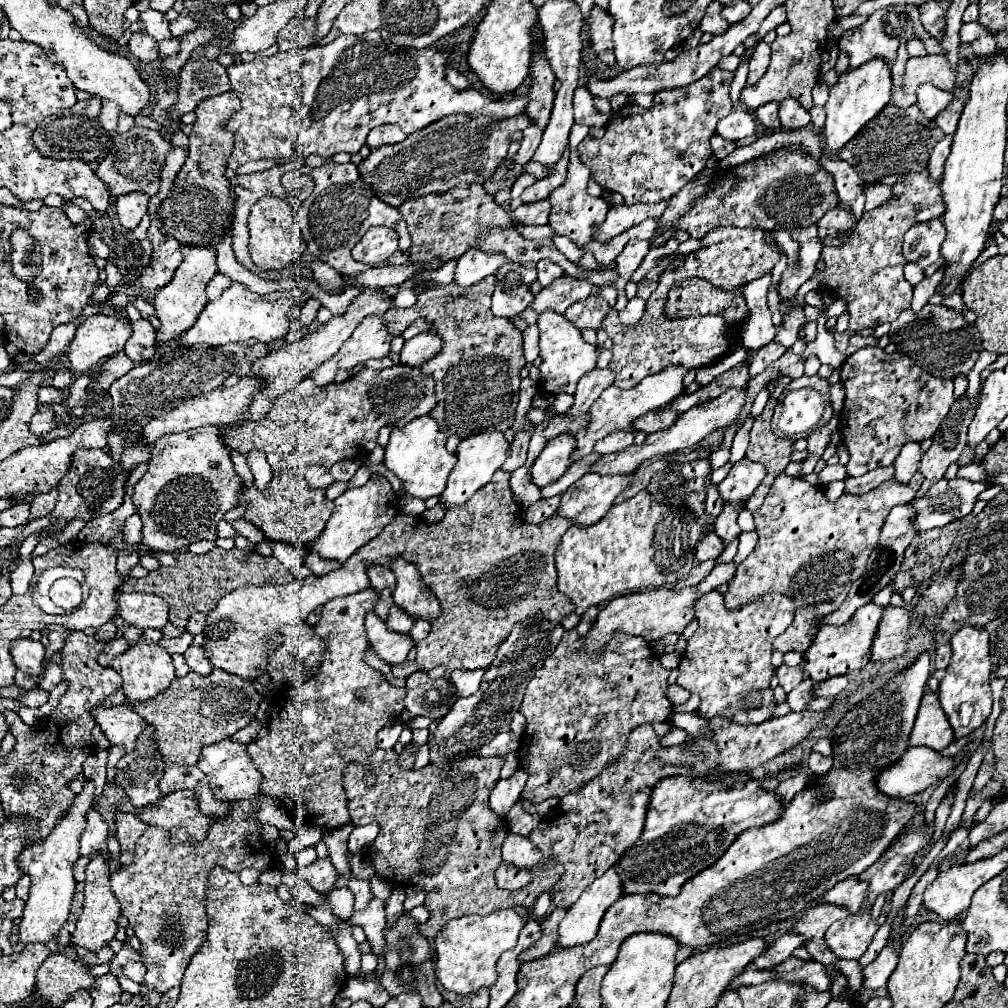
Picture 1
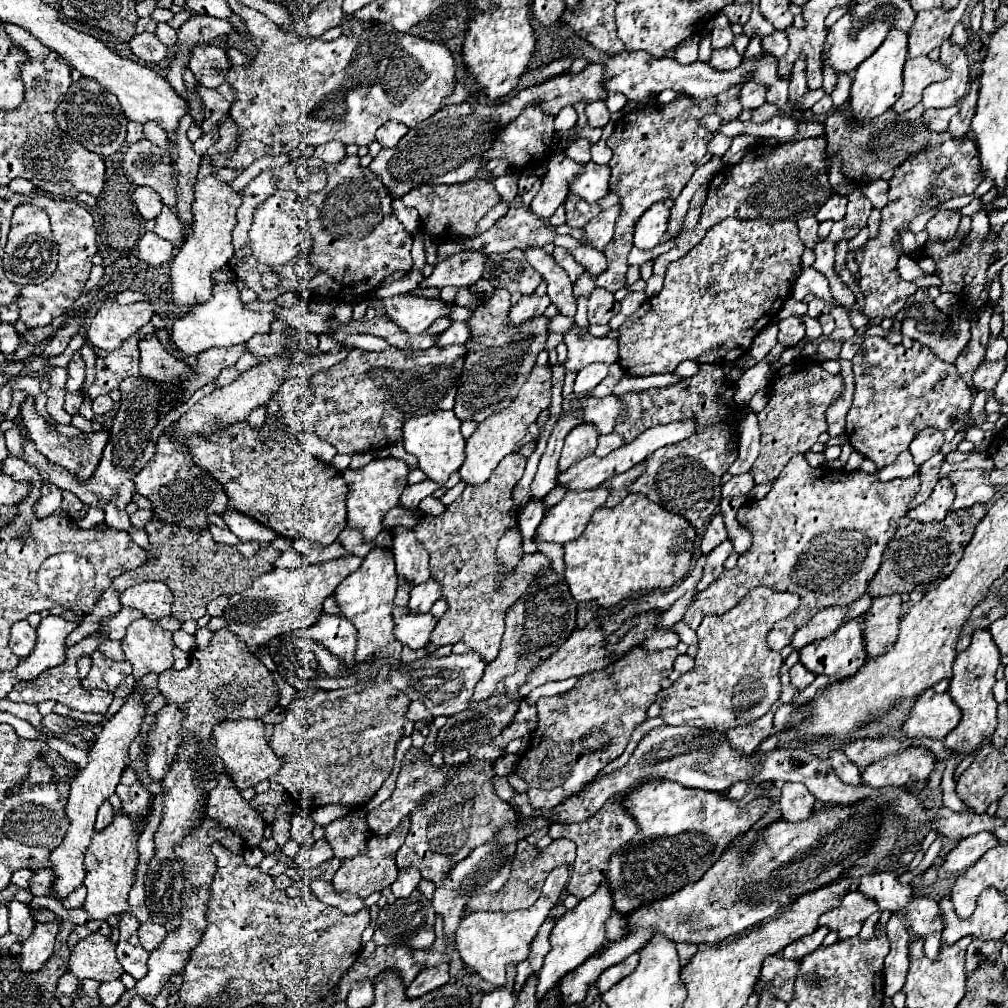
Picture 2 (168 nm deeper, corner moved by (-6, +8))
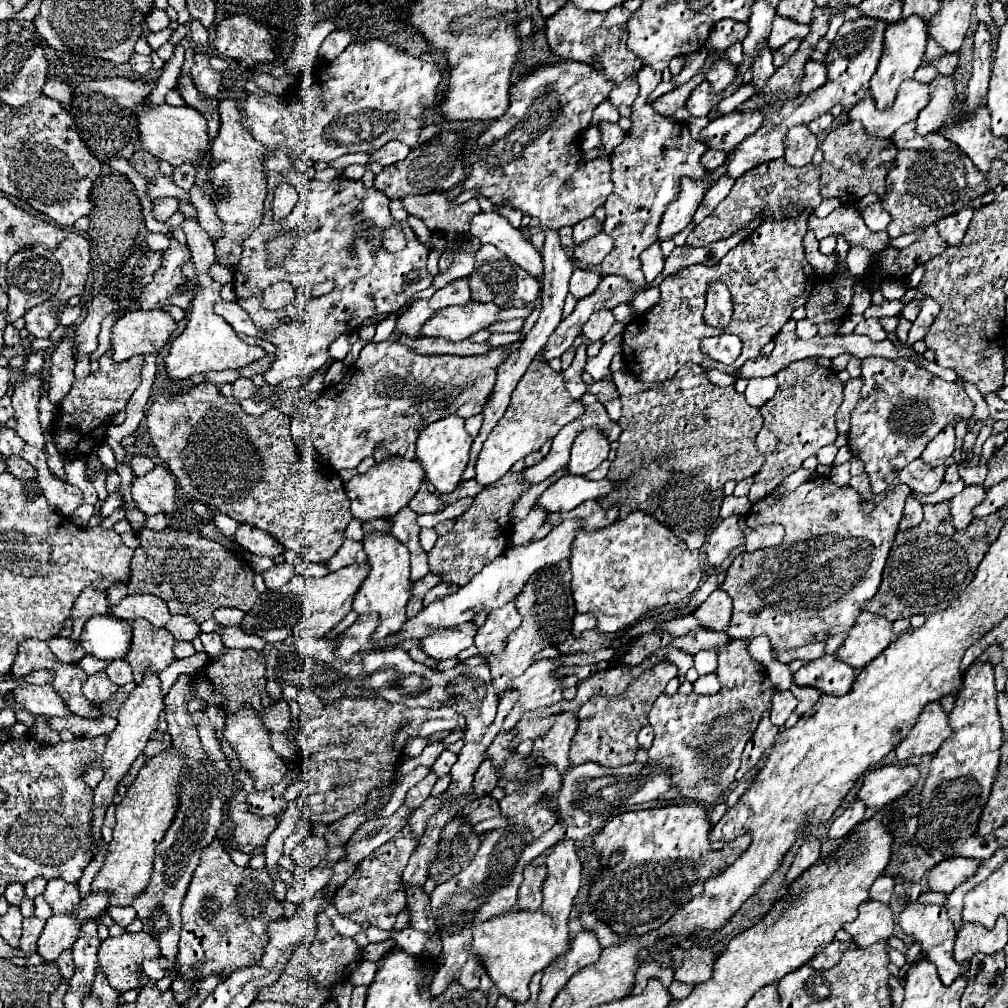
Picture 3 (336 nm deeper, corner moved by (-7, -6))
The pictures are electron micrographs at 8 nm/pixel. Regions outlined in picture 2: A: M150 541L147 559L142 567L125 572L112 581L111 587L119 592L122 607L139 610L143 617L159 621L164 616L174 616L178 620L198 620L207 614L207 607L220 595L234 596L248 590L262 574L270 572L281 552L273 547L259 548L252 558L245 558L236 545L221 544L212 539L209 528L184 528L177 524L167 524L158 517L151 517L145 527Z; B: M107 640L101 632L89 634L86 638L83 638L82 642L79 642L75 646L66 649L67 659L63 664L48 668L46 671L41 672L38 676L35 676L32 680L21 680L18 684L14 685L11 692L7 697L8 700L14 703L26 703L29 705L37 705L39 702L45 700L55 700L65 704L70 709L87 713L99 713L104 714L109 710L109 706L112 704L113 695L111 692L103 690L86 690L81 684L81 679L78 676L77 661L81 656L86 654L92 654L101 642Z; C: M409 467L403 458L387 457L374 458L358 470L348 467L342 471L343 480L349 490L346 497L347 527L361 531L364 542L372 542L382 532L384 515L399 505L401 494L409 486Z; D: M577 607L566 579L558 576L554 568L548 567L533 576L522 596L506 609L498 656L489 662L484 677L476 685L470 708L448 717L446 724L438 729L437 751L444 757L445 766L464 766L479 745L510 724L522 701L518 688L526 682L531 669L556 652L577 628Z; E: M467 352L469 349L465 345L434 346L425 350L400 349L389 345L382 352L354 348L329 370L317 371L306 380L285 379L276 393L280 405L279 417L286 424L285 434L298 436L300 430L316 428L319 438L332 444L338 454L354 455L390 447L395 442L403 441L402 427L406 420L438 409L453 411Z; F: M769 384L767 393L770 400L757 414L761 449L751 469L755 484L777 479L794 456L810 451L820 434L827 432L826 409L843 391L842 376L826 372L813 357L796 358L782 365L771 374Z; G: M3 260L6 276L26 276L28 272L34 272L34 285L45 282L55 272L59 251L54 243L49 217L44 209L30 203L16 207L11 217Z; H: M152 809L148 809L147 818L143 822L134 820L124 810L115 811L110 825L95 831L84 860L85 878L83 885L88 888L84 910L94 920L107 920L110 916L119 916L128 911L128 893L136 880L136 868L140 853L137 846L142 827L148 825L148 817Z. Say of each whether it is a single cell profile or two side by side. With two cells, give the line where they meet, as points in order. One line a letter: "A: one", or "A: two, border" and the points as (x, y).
A: two, border (119, 592), (142, 580), (161, 581), (171, 591), (171, 614)
B: one
C: one
D: one
E: one
F: one
G: one
H: one

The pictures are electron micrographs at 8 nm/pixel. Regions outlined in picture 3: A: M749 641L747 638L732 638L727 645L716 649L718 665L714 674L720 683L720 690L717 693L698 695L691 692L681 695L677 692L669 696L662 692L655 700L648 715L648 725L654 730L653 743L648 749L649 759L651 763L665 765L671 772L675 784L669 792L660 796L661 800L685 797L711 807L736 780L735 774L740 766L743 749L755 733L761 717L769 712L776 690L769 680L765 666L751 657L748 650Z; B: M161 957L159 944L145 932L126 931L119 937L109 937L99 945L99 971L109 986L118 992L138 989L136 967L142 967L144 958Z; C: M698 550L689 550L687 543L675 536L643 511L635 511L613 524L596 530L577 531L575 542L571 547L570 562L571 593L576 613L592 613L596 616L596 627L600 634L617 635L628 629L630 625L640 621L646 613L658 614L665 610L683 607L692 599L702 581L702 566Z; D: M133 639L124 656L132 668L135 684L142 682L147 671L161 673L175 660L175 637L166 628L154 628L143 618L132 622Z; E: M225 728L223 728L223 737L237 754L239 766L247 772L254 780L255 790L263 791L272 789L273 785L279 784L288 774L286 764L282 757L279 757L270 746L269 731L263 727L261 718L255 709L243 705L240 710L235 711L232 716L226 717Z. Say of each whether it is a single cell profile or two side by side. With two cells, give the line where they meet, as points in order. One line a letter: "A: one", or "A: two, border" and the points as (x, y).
A: one
B: one
C: one
D: one
E: one

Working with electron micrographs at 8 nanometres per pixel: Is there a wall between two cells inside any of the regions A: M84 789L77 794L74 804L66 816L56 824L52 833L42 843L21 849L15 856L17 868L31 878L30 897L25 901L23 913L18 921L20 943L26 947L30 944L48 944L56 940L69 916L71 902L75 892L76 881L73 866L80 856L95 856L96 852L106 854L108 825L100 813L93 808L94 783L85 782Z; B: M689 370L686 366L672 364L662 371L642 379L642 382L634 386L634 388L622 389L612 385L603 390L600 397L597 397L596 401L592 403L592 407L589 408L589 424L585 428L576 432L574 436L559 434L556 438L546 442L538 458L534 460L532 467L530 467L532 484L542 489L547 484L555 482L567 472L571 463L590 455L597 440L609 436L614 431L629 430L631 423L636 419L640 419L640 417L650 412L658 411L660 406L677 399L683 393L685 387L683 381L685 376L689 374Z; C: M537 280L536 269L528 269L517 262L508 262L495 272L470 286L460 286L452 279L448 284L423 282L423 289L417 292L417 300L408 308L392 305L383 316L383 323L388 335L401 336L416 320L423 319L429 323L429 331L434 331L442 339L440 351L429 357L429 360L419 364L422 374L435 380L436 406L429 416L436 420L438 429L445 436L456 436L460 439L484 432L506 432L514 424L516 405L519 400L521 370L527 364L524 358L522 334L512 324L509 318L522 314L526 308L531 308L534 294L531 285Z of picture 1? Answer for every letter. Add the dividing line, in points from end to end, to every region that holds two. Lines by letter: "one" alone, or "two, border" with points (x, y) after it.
A: two, border (92, 806), (84, 815), (84, 827), (78, 839), (78, 852), (80, 855)
B: two, border (574, 436), (574, 447), (569, 455), (569, 459), (572, 462)
C: two, border (495, 275), (496, 280), (490, 298), (490, 310), (494, 315), (507, 319)

